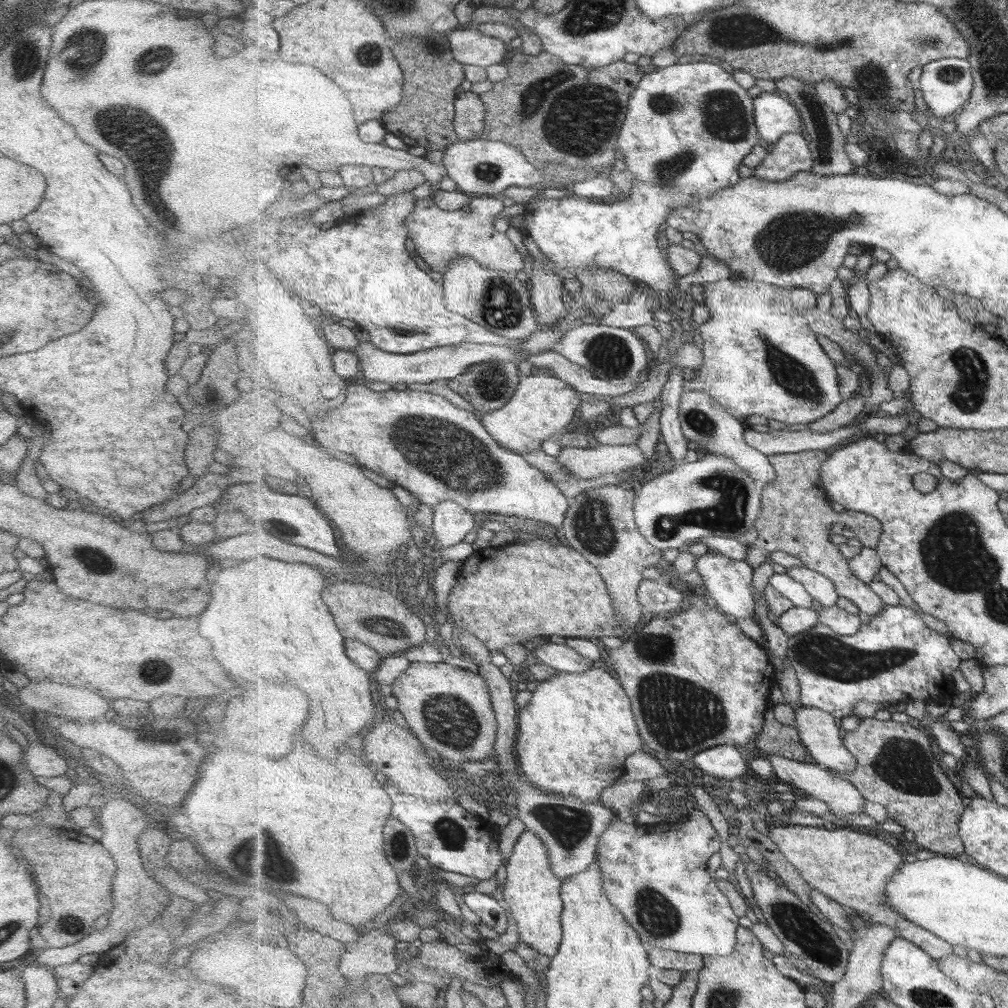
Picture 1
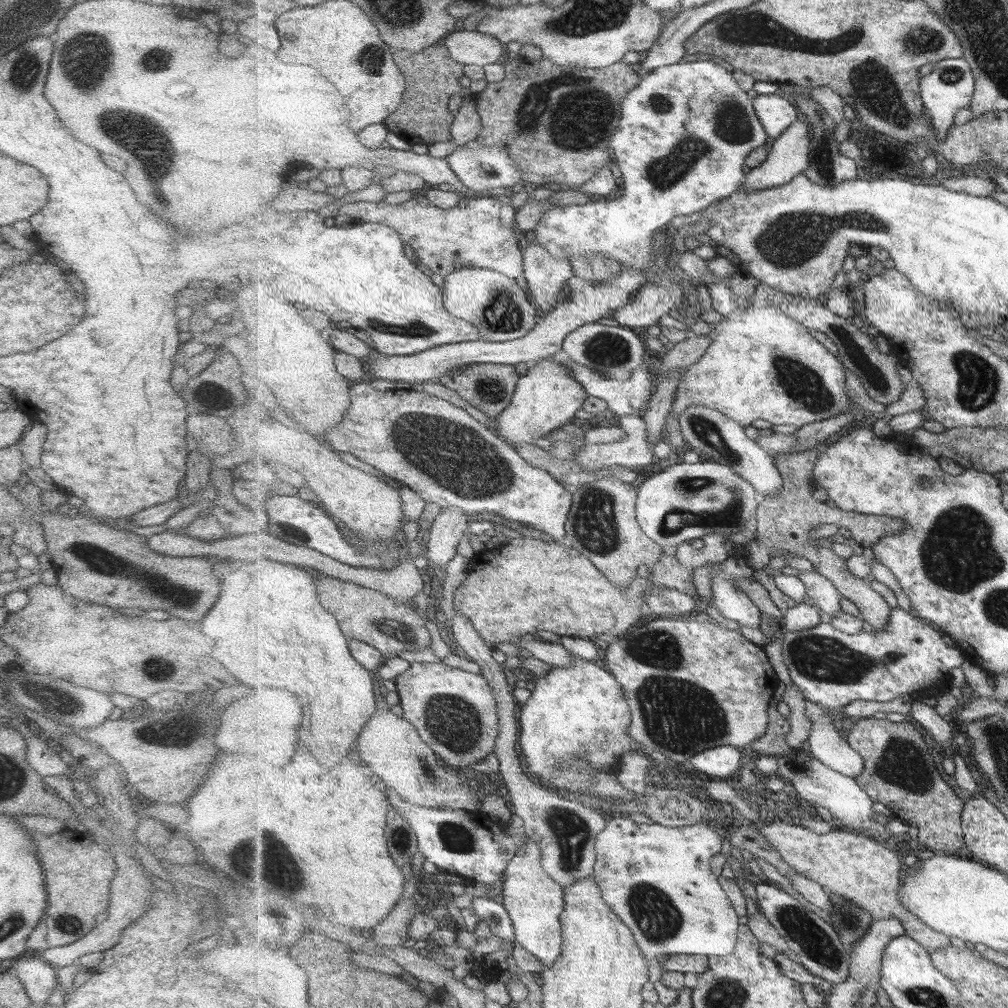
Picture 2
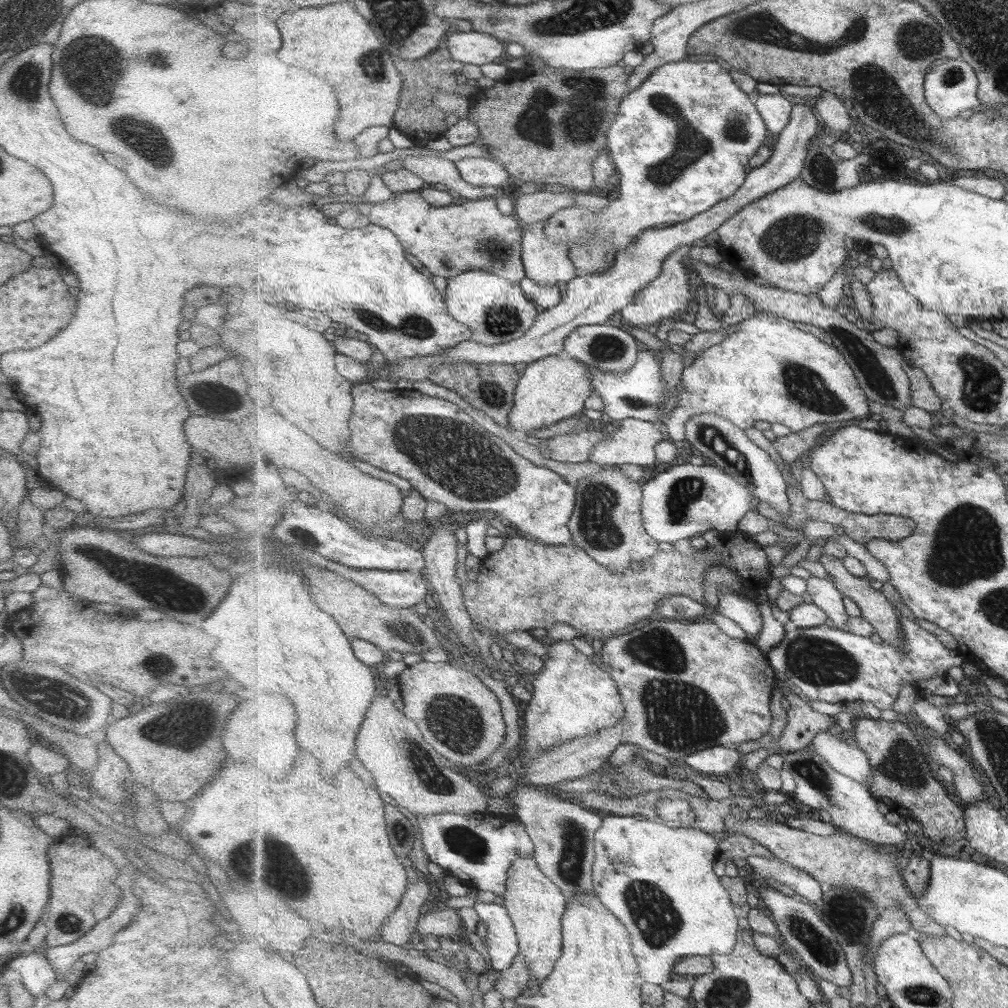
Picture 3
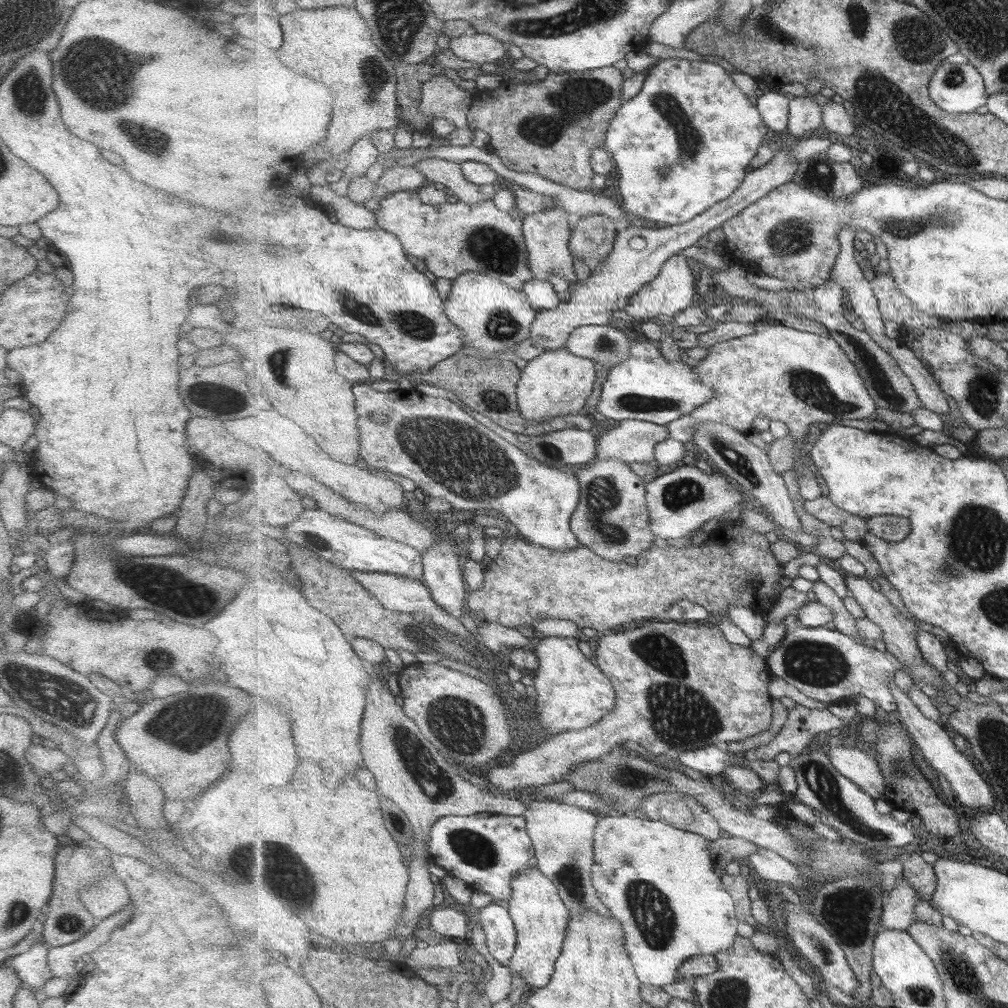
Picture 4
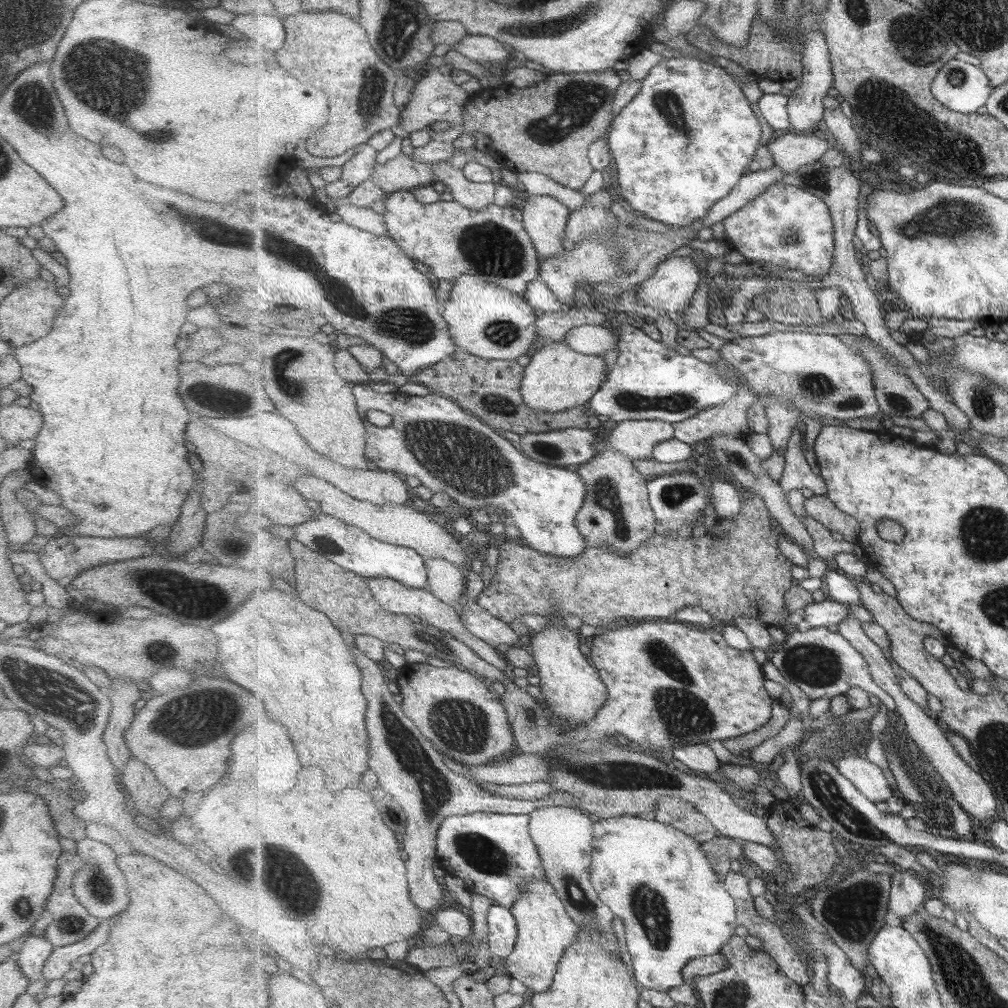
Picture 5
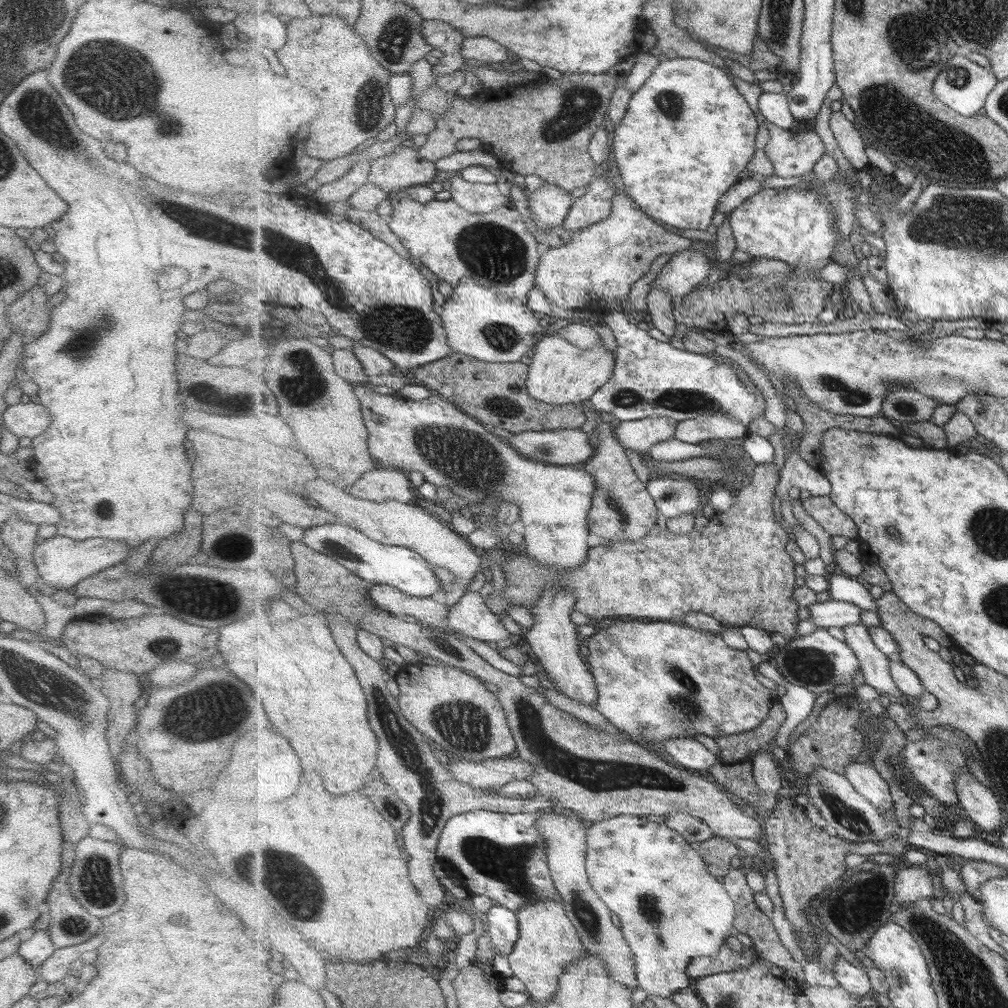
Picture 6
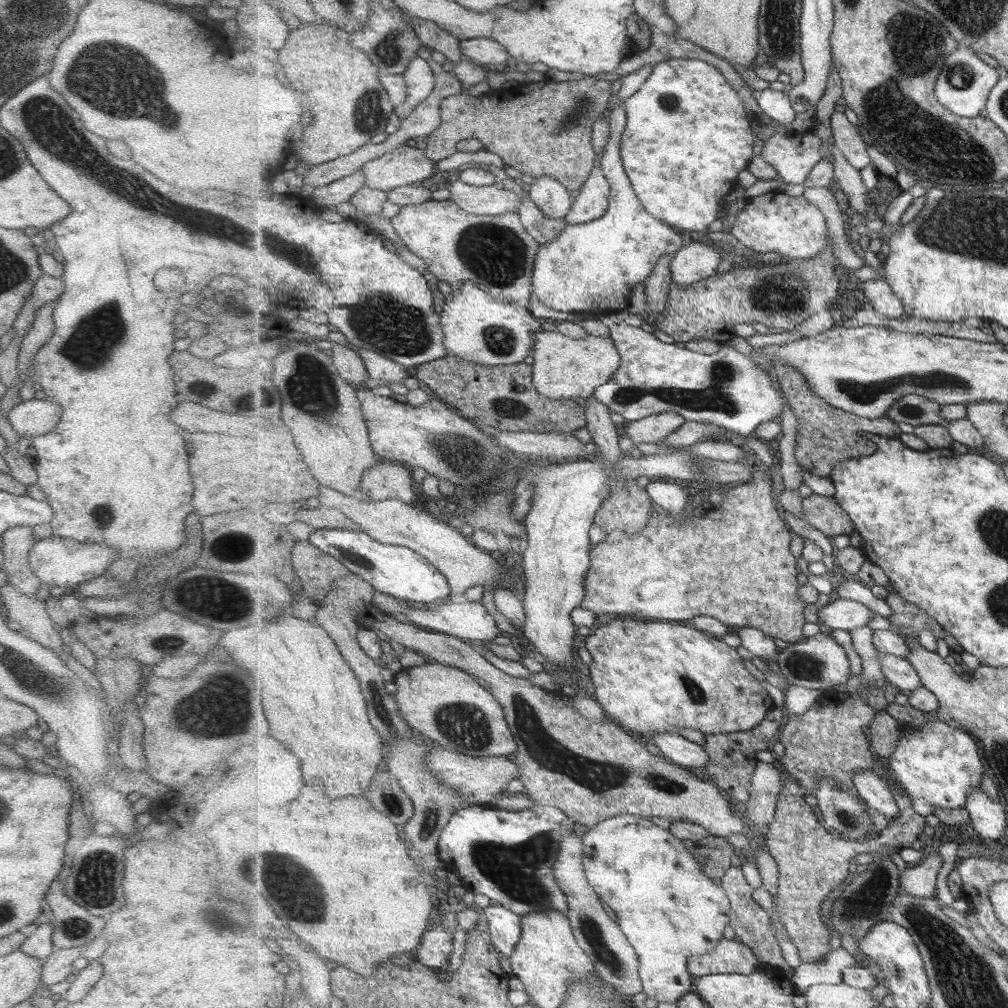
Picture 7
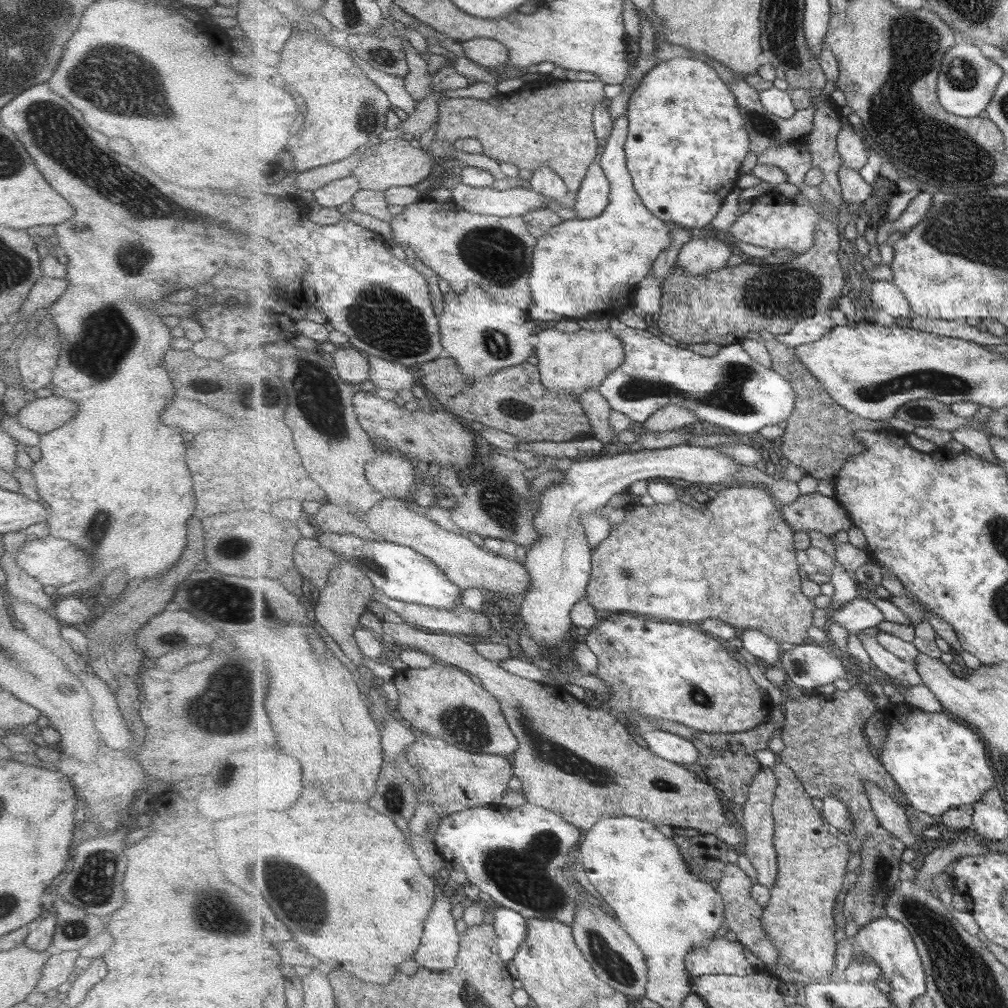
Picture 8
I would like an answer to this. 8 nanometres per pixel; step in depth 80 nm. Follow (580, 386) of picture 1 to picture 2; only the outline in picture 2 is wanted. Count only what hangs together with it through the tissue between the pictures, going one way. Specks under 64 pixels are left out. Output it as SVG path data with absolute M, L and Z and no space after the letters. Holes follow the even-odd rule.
M573 360L562 362L572 372L572 377L583 386L588 396L596 396L606 401L609 410L620 419L625 415L637 414L645 405L648 406L648 400L655 392L655 387L651 387L654 376L649 374L647 363L648 361L644 362L629 380L623 382Z

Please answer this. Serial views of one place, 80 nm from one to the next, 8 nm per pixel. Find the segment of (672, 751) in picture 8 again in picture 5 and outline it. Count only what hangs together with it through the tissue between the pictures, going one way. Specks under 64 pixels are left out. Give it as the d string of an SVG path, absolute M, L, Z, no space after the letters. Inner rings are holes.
M686 744L685 746L674 747L673 756L677 761L685 764L695 772L721 772L722 762L717 758L717 754L708 744Z

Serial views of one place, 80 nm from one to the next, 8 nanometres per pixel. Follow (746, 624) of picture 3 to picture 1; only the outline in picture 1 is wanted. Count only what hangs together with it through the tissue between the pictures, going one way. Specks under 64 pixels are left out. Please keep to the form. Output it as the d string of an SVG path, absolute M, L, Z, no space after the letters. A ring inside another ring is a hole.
M705 553L696 557L695 570L700 573L703 586L725 615L736 618L756 619L755 597L753 597L753 567L747 561L734 560L721 553Z

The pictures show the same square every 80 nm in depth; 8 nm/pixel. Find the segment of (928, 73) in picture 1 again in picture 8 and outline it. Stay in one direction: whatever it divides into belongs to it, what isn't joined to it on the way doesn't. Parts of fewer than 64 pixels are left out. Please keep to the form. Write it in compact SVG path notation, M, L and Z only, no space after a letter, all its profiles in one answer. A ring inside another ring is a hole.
M960 40L945 56L945 66L939 75L938 95L941 104L950 113L960 117L981 117L985 115L997 86L1005 75L1003 68L981 54L980 45Z

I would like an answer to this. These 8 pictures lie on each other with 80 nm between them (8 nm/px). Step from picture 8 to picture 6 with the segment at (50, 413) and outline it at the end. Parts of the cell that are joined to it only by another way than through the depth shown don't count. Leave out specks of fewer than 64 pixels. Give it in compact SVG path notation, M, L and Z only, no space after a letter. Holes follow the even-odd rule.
M14 403L3 406L1 413L3 426L17 438L33 438L45 430L51 422L51 415L43 404Z

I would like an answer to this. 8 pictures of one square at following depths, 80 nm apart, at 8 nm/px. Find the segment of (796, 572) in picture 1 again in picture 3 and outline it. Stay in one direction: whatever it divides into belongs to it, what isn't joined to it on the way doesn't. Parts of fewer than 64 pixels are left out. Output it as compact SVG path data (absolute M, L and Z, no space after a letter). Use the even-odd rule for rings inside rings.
M809 577L807 580L807 593L812 602L823 608L834 627L839 630L849 630L850 615L844 603L844 594L835 586L833 581L819 577Z

